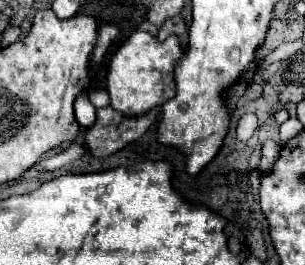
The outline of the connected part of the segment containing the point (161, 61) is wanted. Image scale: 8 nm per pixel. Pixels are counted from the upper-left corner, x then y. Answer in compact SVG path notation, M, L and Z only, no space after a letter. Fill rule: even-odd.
M146 31L132 33L128 41L116 51L108 67L106 89L110 93L110 105L128 115L144 113L148 109L154 109L156 105L162 107L176 93L174 67L182 57L184 49L176 35L170 35L166 41L158 41L158 37Z

